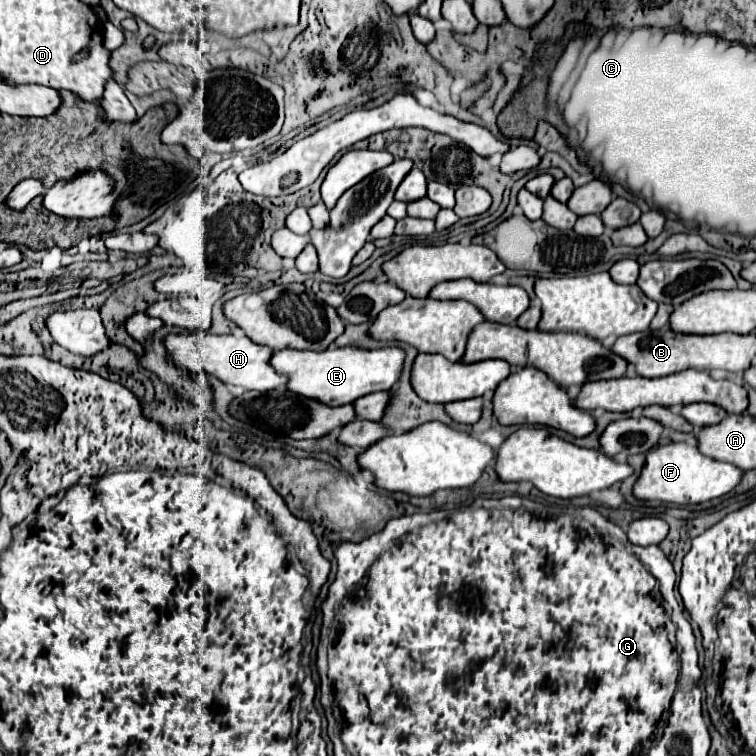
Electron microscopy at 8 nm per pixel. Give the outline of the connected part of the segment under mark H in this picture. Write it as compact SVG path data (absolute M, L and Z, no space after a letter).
M196 331L188 335L168 335L164 343L166 343L166 349L170 351L172 361L178 367L188 369L192 373L202 373L204 369L208 375L214 375L228 385L254 389L254 391L286 389L288 385L288 377L280 375L270 365L274 349L266 345L256 345L246 335L210 335L206 331Z

